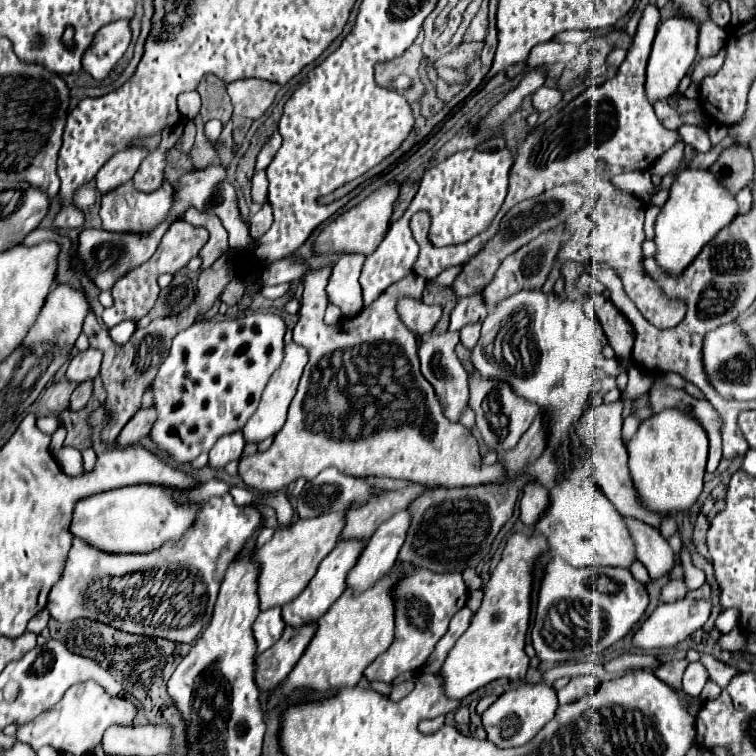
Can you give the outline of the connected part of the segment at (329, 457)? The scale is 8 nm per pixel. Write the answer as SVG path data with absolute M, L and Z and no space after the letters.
M287 258L269 264L261 274L263 287L303 278L305 282L303 310L299 310L299 320L293 328L293 342L307 348L309 362L301 376L297 394L289 406L287 422L275 436L271 448L239 460L239 474L243 482L259 492L279 492L301 476L305 480L313 480L321 470L329 466L335 466L339 472L349 476L405 478L443 488L503 480L505 478L503 466L499 462L495 462L493 466L485 466L481 462L479 446L473 434L465 426L449 422L443 416L443 410L439 406L439 400L435 398L435 392L431 390L431 384L421 376L419 356L417 356L417 336L413 330L409 330L403 324L397 312L397 304L399 298L415 298L415 300L421 298L425 288L423 276L407 274L403 280L391 284L387 292L383 292L377 298L377 302L373 302L369 308L361 310L353 318L341 318L339 324L335 326L323 322L329 304L325 292L329 274L331 274L329 266L321 270L307 270L301 262L293 262Z

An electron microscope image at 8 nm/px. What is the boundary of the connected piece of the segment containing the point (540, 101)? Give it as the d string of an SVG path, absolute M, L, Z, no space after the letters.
M543 86L543 88L539 88L539 90L533 94L533 104L535 104L535 108L537 108L539 112L551 110L553 106L557 106L557 104L561 102L561 96L563 96L563 94L561 94L559 90Z

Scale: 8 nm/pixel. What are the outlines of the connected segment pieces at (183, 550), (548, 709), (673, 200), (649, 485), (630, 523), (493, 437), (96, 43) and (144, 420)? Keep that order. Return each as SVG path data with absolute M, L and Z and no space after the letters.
M227 494L211 498L185 536L149 554L107 554L75 538L63 578L49 594L51 618L69 622L85 616L125 632L189 644L209 624L229 564L261 524L263 516L255 506L237 506Z
M523 682L509 690L505 690L483 714L483 728L487 732L487 740L491 740L497 748L511 748L527 744L553 716L557 708L557 694L553 686L543 682Z
M683 170L671 184L669 188L669 200L663 204L657 222L655 222L655 262L659 264L659 268L669 274L669 276L679 276L703 250L705 244L709 244L715 234L725 228L733 218L737 216L737 202L735 198L719 184L719 180L715 180L715 176L709 170Z
M675 408L643 420L627 444L631 480L639 492L639 500L643 500L643 508L651 508L661 518L689 510L703 492L707 448L709 442L703 426Z
M623 516L623 520L627 524L627 530L631 532L635 554L645 564L651 578L659 578L669 572L673 568L675 556L659 530L649 528L649 524L639 524L639 520L627 520L627 516Z
M473 372L469 378L471 388L471 400L469 406L477 414L477 428L483 434L485 444L501 454L501 450L511 450L519 442L519 438L527 432L531 426L531 420L539 414L539 408L533 406L529 400L523 400L521 396L515 396L515 390L503 382L503 380L491 380L485 376L479 376L479 372Z
M117 20L103 26L95 36L87 52L83 54L83 70L93 78L103 80L115 62L125 54L131 40L129 20Z
M147 408L147 410L139 410L135 412L135 416L121 428L115 444L119 448L127 448L127 446L133 446L137 444L141 438L145 438L151 430L151 424L155 420L155 410L153 408Z

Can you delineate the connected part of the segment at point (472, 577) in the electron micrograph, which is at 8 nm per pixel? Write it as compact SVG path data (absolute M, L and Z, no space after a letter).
M467 568L463 573L463 580L467 586L467 589L472 592L480 590L482 586L482 580L476 571L472 568Z

